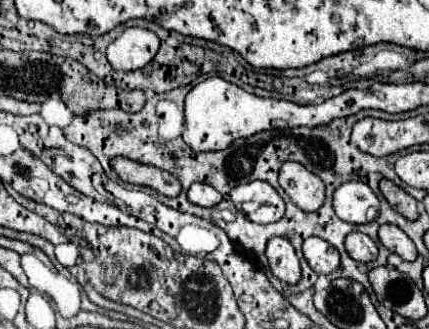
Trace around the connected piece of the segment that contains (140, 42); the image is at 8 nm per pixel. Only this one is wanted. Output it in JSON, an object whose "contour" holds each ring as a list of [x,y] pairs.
{"contour":[[[126,28],[108,46],[108,62],[116,70],[140,70],[158,52],[160,40],[154,32],[144,28]]]}

